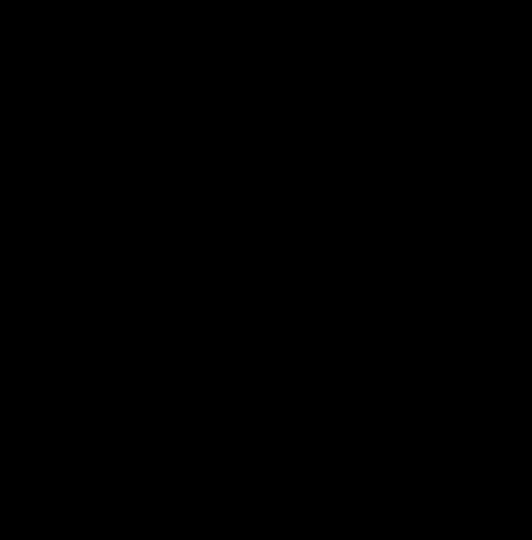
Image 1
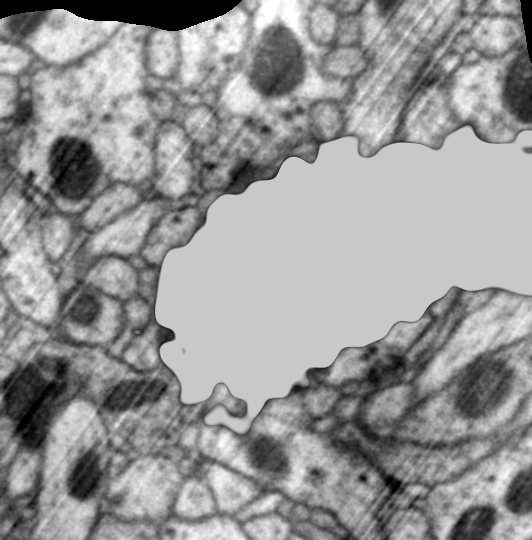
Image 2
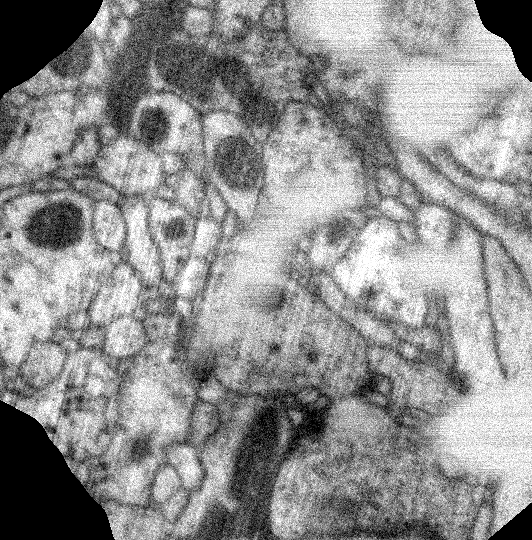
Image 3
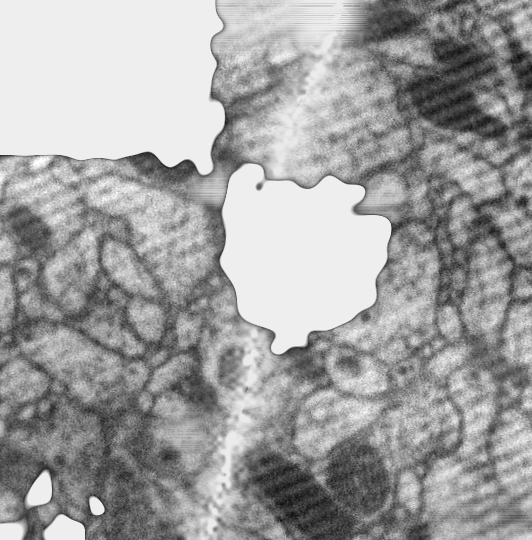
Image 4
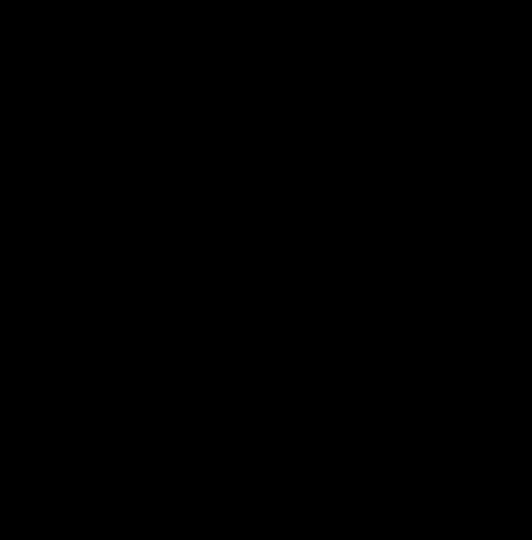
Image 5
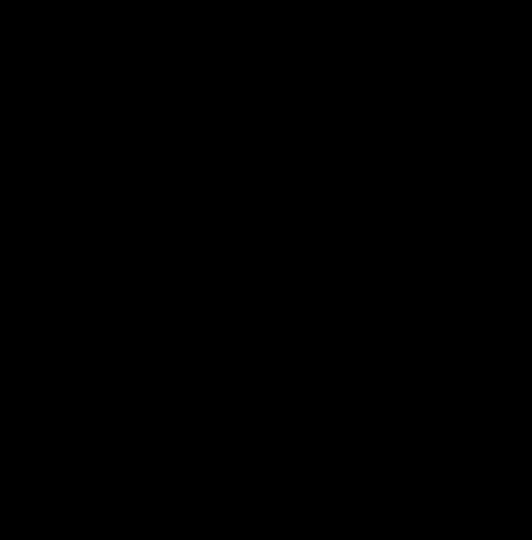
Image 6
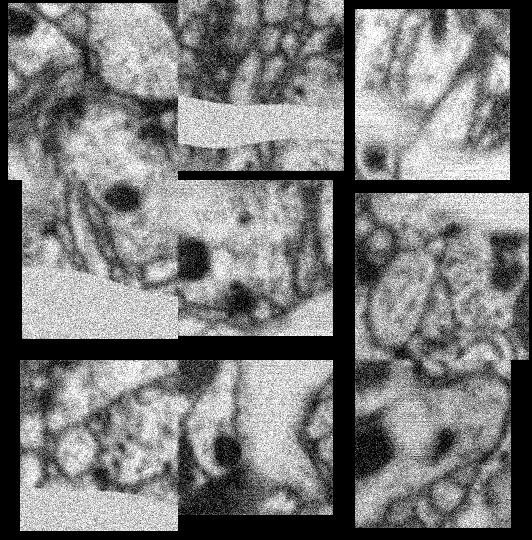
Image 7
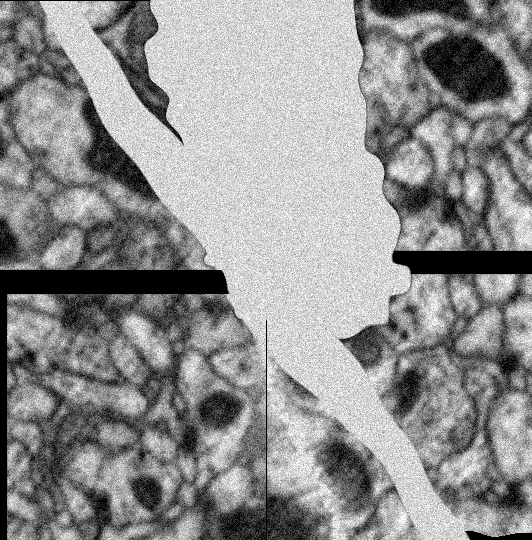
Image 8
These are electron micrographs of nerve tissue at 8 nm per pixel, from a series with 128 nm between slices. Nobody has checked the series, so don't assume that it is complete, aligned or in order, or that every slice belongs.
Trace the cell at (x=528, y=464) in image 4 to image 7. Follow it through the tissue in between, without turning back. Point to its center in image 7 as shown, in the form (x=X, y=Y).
(x=399, y=294)

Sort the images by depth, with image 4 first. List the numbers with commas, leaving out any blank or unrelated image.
4, 8, 7, 3, 2

